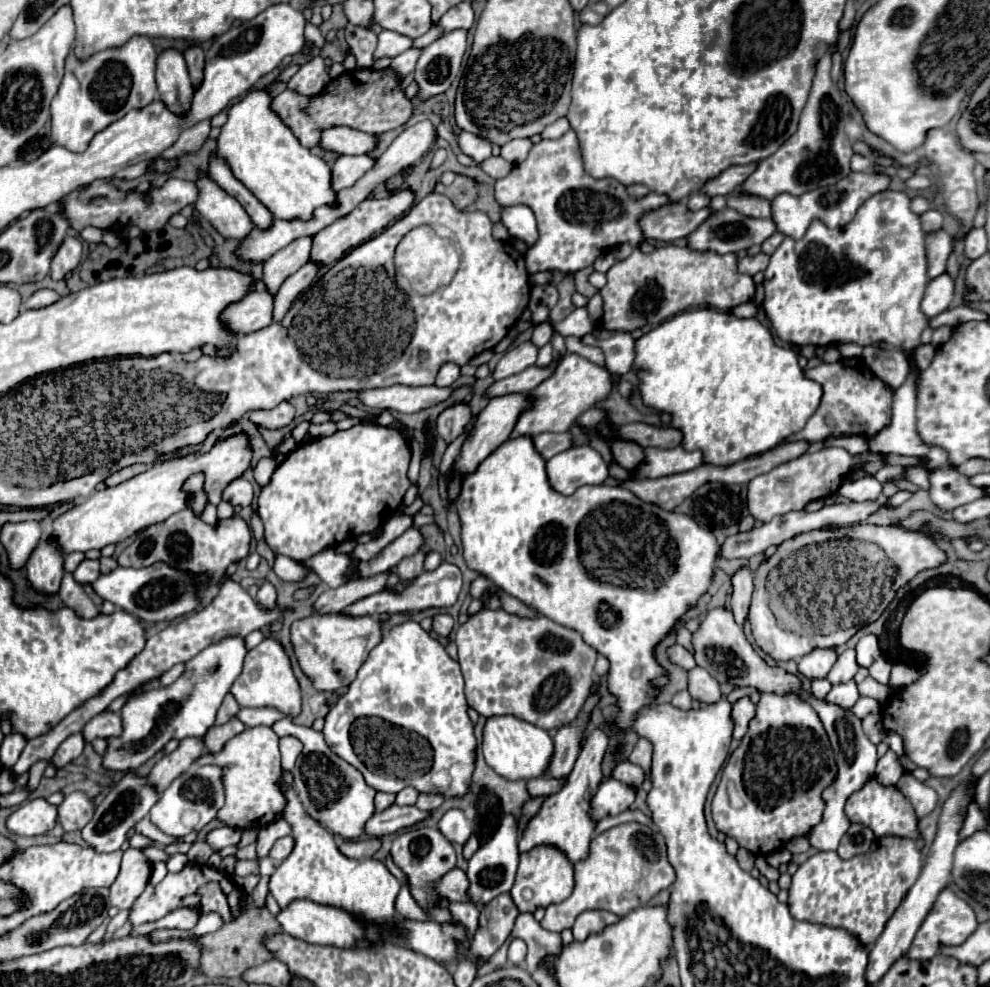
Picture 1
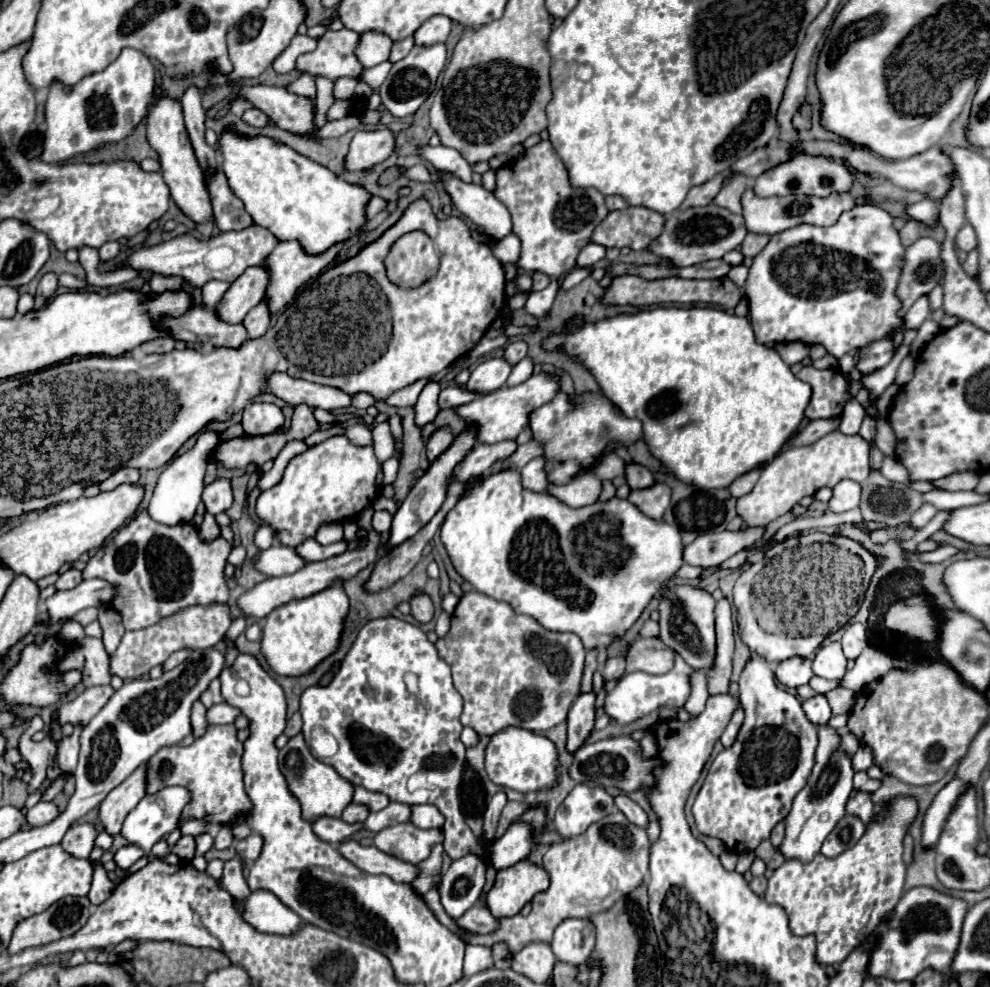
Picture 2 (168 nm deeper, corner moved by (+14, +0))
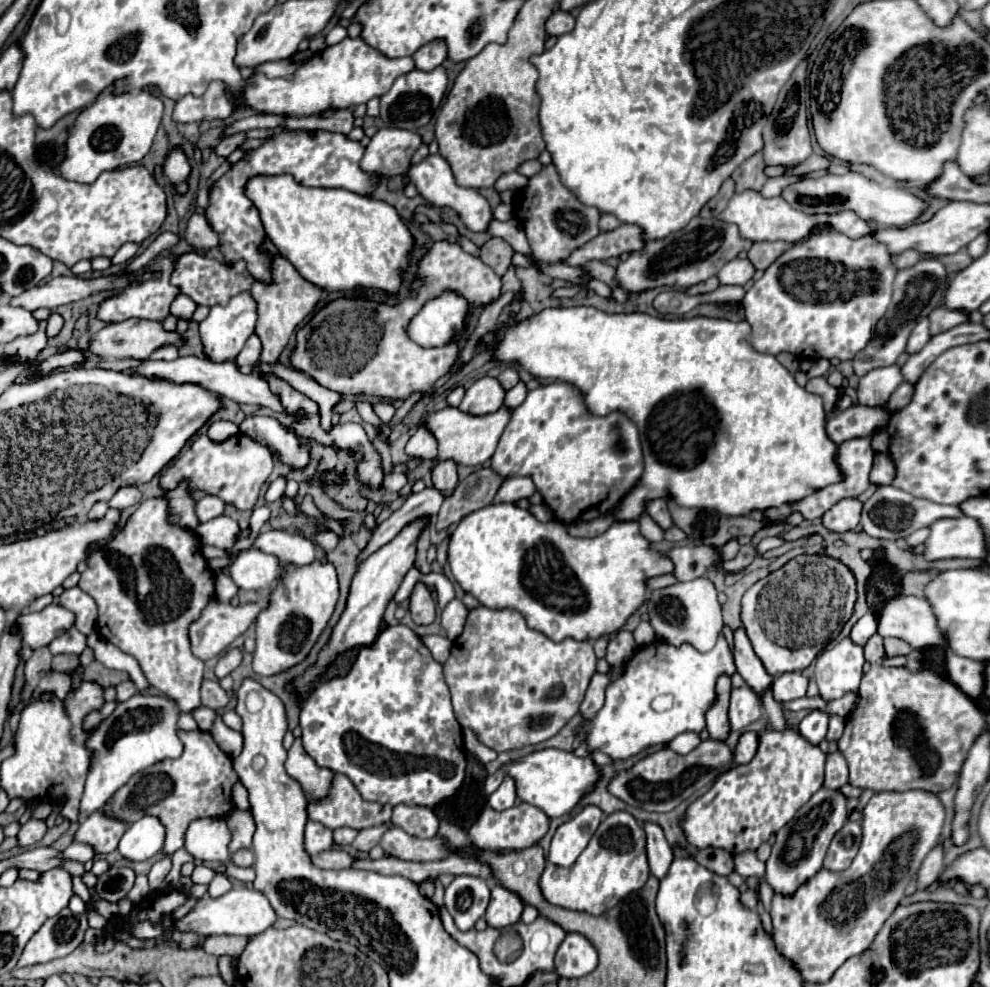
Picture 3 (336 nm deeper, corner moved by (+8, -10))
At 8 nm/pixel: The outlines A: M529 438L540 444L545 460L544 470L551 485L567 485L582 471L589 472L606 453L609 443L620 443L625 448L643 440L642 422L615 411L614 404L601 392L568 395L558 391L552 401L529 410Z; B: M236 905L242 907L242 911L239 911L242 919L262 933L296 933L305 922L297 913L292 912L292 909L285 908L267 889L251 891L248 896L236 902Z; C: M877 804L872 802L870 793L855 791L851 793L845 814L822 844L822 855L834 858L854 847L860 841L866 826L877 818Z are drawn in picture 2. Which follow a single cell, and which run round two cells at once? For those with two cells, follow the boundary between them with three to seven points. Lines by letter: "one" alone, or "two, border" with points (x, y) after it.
A: one
B: one
C: two, border (845, 814), (855, 814), (865, 826)

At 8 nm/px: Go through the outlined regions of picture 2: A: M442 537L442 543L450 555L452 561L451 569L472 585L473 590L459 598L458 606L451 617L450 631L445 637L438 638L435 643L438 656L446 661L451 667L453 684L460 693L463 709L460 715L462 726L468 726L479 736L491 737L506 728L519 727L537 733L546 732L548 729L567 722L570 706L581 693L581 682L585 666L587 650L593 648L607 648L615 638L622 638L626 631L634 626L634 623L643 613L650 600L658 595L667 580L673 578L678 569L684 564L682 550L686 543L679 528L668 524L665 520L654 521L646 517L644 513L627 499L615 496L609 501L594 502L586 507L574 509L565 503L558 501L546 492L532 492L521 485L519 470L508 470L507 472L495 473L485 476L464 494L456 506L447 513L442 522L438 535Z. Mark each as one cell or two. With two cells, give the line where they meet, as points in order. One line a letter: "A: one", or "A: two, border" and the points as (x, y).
A: two, border (473, 590), (505, 600), (518, 613), (528, 614), (549, 630), (573, 632), (586, 650)

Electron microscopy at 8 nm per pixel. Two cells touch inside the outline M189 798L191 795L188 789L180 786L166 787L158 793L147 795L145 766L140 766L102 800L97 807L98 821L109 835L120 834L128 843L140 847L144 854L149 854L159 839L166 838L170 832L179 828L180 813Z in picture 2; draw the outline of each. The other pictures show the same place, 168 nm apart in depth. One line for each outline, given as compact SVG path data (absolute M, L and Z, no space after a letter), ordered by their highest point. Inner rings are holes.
M140 766L120 782L120 785L114 787L97 807L98 821L102 823L106 833L118 835L126 815L146 794L145 766Z
M180 786L166 787L158 793L144 796L140 803L126 815L121 825L120 835L131 845L136 845L149 854L159 839L166 838L170 832L179 828L180 813L191 795L188 789Z

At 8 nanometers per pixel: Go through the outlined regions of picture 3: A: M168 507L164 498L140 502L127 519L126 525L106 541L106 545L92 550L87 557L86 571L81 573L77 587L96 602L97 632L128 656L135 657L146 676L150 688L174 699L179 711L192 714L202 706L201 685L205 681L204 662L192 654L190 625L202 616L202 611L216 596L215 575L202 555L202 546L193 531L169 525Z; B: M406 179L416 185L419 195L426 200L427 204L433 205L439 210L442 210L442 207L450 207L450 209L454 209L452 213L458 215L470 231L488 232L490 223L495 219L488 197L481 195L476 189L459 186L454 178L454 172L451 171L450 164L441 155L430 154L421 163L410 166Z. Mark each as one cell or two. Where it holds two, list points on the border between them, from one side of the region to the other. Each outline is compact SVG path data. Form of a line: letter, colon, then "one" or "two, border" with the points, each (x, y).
A: one
B: one

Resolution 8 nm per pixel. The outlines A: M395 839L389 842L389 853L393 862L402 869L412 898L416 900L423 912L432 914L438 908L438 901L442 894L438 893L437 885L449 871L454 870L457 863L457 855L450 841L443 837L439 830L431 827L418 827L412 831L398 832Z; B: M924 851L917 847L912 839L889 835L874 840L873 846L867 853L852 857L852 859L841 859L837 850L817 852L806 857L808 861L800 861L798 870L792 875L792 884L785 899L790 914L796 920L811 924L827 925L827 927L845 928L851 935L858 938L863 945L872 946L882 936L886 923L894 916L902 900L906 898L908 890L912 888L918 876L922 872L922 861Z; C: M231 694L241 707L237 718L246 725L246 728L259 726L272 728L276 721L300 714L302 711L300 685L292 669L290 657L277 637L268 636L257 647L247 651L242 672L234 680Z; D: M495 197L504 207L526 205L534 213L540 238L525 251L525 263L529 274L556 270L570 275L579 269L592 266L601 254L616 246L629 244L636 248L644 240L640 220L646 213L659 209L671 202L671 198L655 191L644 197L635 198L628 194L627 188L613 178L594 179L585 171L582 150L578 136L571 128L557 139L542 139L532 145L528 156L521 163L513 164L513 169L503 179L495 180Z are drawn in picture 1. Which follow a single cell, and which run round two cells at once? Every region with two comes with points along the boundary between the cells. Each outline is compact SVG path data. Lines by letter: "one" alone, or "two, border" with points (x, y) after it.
A: one
B: one
C: two, border (241, 708), (273, 706), (287, 716)
D: one

